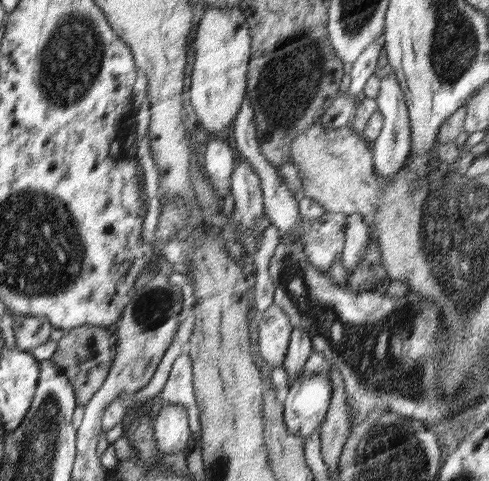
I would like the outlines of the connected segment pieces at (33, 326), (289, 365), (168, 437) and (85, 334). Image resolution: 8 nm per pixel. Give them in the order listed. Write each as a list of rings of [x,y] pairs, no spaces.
[[[18,315],[13,320],[13,333],[15,346],[29,351],[40,344],[44,344],[50,338],[53,325],[46,315]]]
[[[294,328],[291,332],[286,358],[283,362],[290,384],[295,381],[295,378],[302,375],[299,372],[302,372],[312,352],[310,335],[303,328]]]
[[[168,405],[162,408],[153,422],[153,431],[156,448],[164,455],[183,451],[192,435],[186,407]]]
[[[89,324],[66,329],[62,338],[58,340],[56,352],[50,362],[62,368],[62,372],[69,377],[75,392],[76,405],[85,405],[104,384],[116,358],[114,349],[116,344],[116,335],[109,329]]]

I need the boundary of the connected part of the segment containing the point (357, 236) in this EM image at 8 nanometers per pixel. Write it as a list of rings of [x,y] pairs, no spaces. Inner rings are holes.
[[[360,214],[348,215],[346,218],[345,245],[341,256],[344,268],[357,266],[367,251],[369,243],[369,227],[364,223]]]

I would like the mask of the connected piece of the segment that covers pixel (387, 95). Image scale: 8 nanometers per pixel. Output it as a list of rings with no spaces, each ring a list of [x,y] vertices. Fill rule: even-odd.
[[[389,67],[380,76],[380,91],[377,102],[377,112],[382,115],[382,130],[374,140],[372,148],[372,166],[374,170],[383,177],[394,176],[400,169],[405,168],[404,162],[410,154],[410,120],[408,106],[404,100],[404,92],[400,89],[399,81]]]

